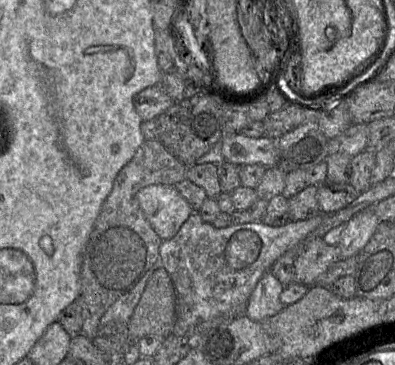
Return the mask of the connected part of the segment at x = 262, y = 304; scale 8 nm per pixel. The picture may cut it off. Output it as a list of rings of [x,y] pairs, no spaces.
[[[269,270],[258,281],[251,293],[244,314],[256,322],[261,322],[276,315],[284,308],[280,301],[280,294],[283,289],[284,286]]]

